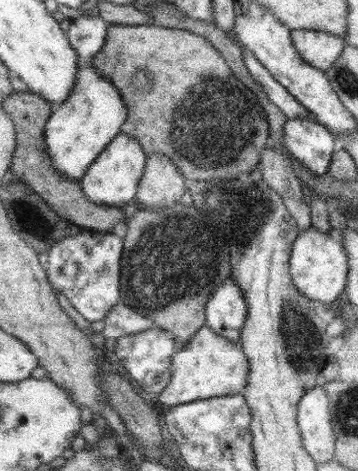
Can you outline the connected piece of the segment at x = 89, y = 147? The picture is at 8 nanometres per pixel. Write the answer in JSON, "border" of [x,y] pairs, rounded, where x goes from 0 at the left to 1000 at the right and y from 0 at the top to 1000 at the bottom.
{"border":[[[223,132],[218,140],[218,172],[207,178],[207,183],[212,185],[196,195],[196,200],[201,202],[182,217],[173,217],[173,223],[148,227],[148,242],[140,248],[140,257],[131,257],[128,263],[128,308],[134,310],[134,318],[142,335],[148,338],[154,357],[168,367],[176,367],[184,376],[193,376],[196,380],[209,380],[212,384],[223,386],[237,374],[237,367],[251,359],[251,352],[263,348],[271,335],[277,335],[277,329],[299,314],[299,308],[304,308],[307,301],[316,299],[318,293],[341,280],[341,268],[349,263],[349,257],[355,257],[355,229],[344,206],[332,195],[332,189],[310,172],[302,172],[293,163],[279,159],[277,151],[263,142],[257,132]]]}

